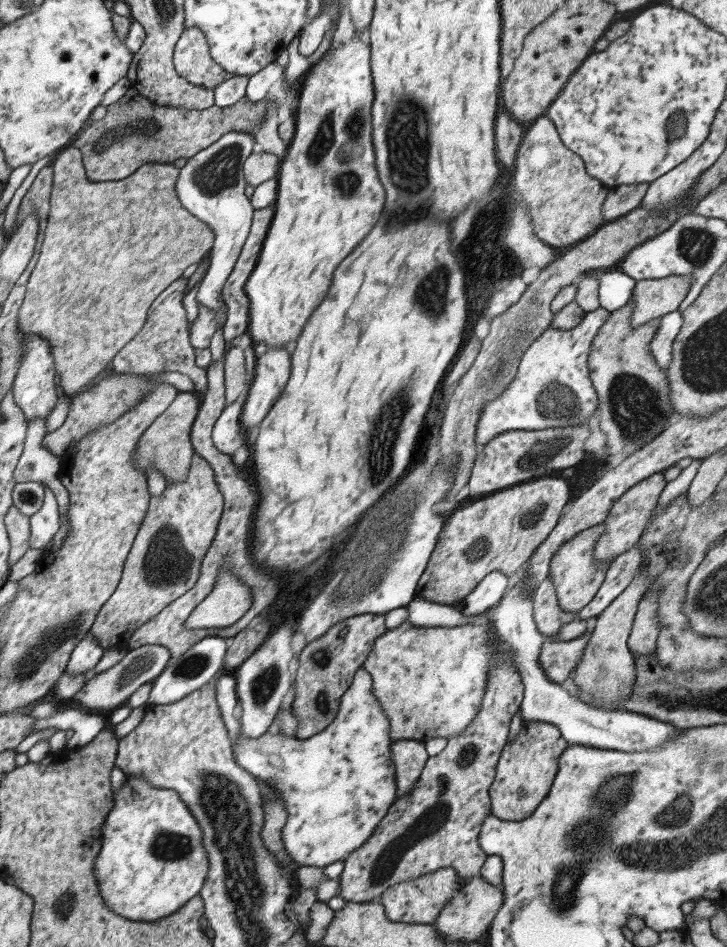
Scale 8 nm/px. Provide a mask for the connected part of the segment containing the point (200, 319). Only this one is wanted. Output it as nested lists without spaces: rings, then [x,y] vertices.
[[[198,302],[199,314],[189,330],[191,345],[197,350],[209,348],[212,336],[223,328],[227,319],[226,306],[222,313],[207,310]]]

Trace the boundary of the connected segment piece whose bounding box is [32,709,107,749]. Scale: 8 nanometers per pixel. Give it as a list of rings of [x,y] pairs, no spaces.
[[[68,709],[56,711],[50,717],[36,719],[32,733],[56,728],[58,732],[74,730],[72,748],[79,749],[88,744],[102,729],[107,728],[107,722],[100,713],[88,710]]]

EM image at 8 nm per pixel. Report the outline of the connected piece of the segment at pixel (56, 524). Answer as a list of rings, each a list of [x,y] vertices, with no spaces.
[[[45,486],[44,500],[40,510],[30,516],[29,548],[44,550],[60,528],[58,502],[52,489]]]

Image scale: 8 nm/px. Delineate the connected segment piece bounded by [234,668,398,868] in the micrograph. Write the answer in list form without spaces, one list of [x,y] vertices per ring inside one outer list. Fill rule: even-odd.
[[[360,668],[348,690],[340,698],[340,708],[336,718],[322,732],[307,739],[288,738],[280,732],[267,732],[260,738],[251,739],[242,734],[236,740],[234,750],[236,762],[252,774],[262,779],[269,788],[277,790],[285,800],[288,820],[282,828],[283,844],[287,853],[300,866],[324,868],[345,858],[358,849],[374,833],[378,823],[396,802],[396,781],[392,762],[392,736],[390,720],[380,708],[372,694],[372,678],[366,669]]]

